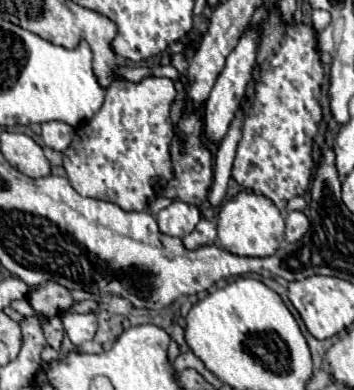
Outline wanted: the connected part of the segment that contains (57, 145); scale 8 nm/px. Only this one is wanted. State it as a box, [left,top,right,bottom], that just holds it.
[41,122,75,152]

